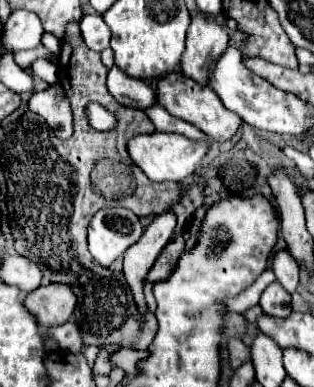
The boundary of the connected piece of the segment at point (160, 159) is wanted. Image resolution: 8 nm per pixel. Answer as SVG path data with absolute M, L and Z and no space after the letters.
M154 132L154 134L142 134L134 136L128 142L128 152L132 160L142 168L142 172L152 180L152 182L182 182L194 174L202 158L208 154L210 144L202 140L190 140L182 134L174 132Z

